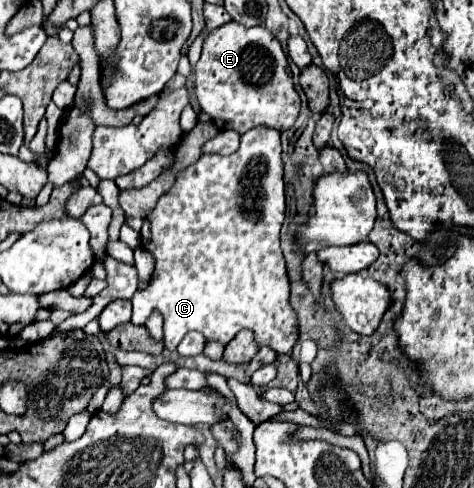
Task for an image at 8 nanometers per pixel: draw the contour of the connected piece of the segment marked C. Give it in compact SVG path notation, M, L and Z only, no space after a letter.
M264 126L252 128L242 136L238 152L230 156L204 154L198 162L178 172L174 186L144 218L144 226L140 230L142 248L156 256L156 268L148 288L132 296L132 324L142 326L152 310L158 308L164 314L164 346L168 350L176 350L186 332L192 330L202 332L206 340L228 344L242 328L248 328L254 332L260 346L268 344L278 354L290 354L300 332L296 310L290 306L290 278L286 274L286 264L280 250L284 210L286 206L278 130Z

